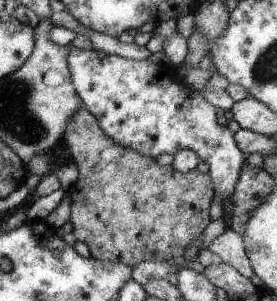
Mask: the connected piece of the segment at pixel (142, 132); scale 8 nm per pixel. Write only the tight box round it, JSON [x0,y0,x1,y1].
[67,43,245,223]

